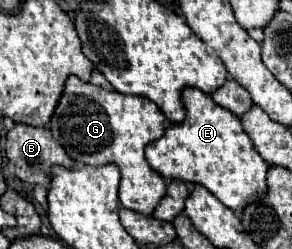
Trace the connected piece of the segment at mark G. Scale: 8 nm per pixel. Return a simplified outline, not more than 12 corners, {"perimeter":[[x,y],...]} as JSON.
{"perimeter":[[75,76],[51,118],[75,162],[119,166],[121,206],[153,214],[165,178],[145,146],[165,134],[151,100]]}

